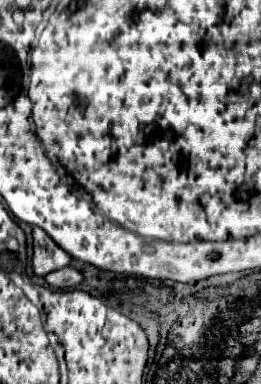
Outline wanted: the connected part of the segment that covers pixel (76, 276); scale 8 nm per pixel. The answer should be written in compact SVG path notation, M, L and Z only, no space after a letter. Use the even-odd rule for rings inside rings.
M67 266L67 268L61 268L61 270L55 270L55 272L47 274L45 280L53 288L75 288L83 282L83 274L77 268Z

